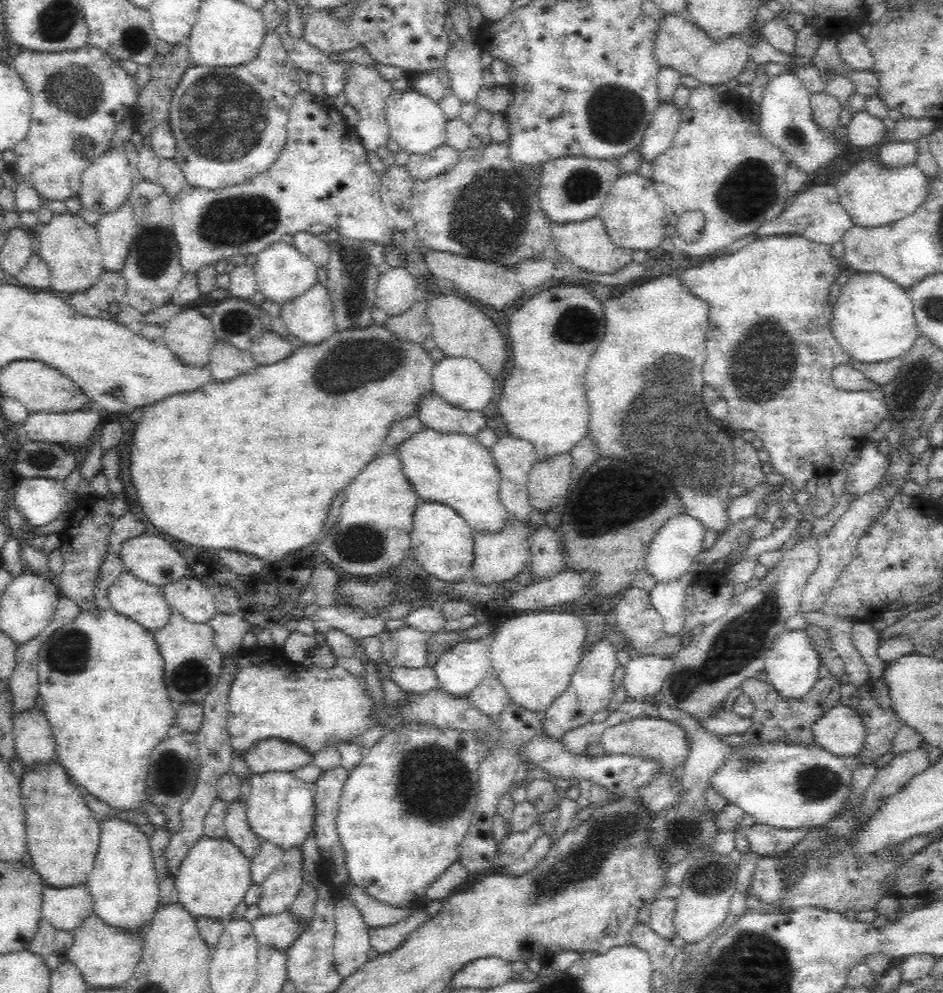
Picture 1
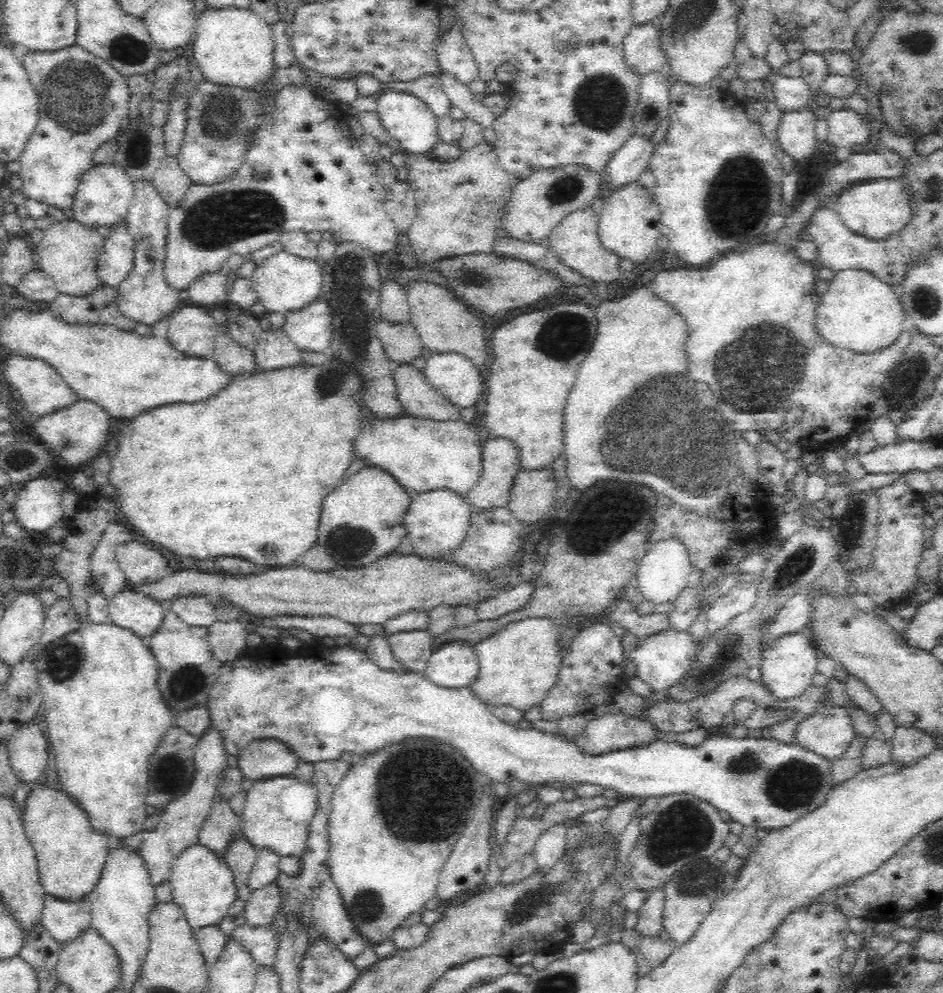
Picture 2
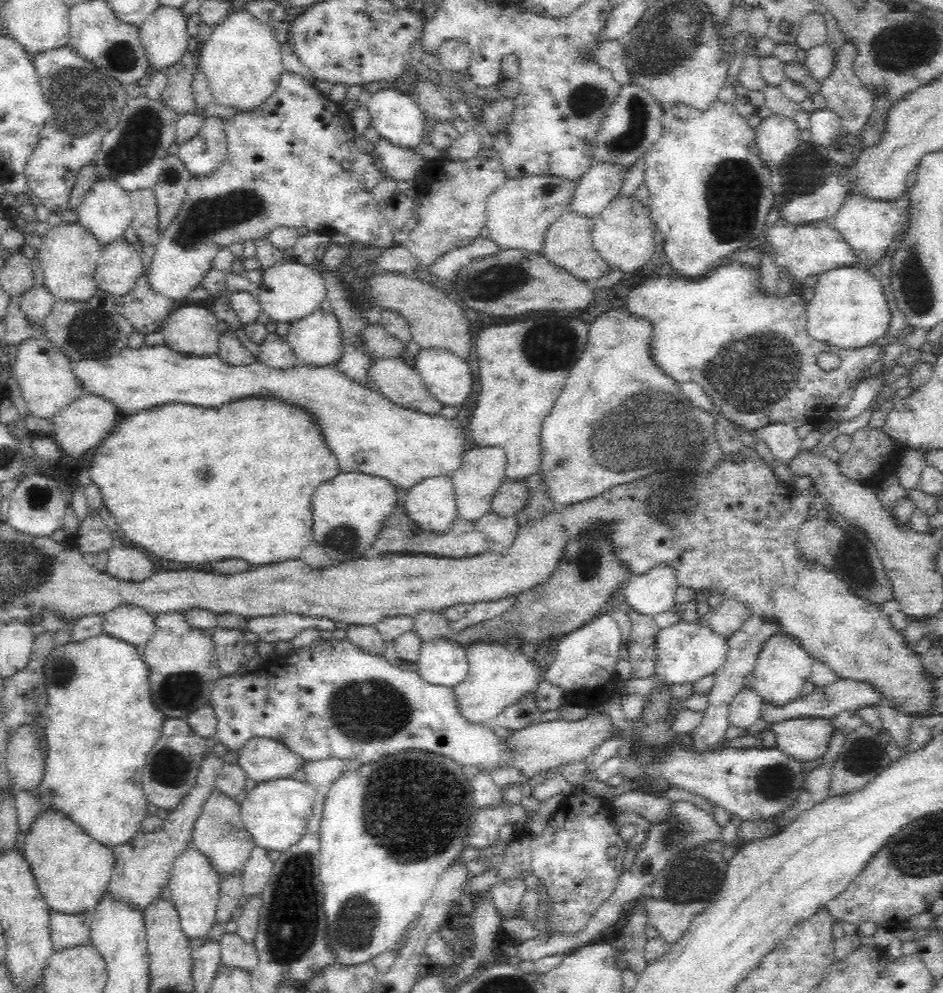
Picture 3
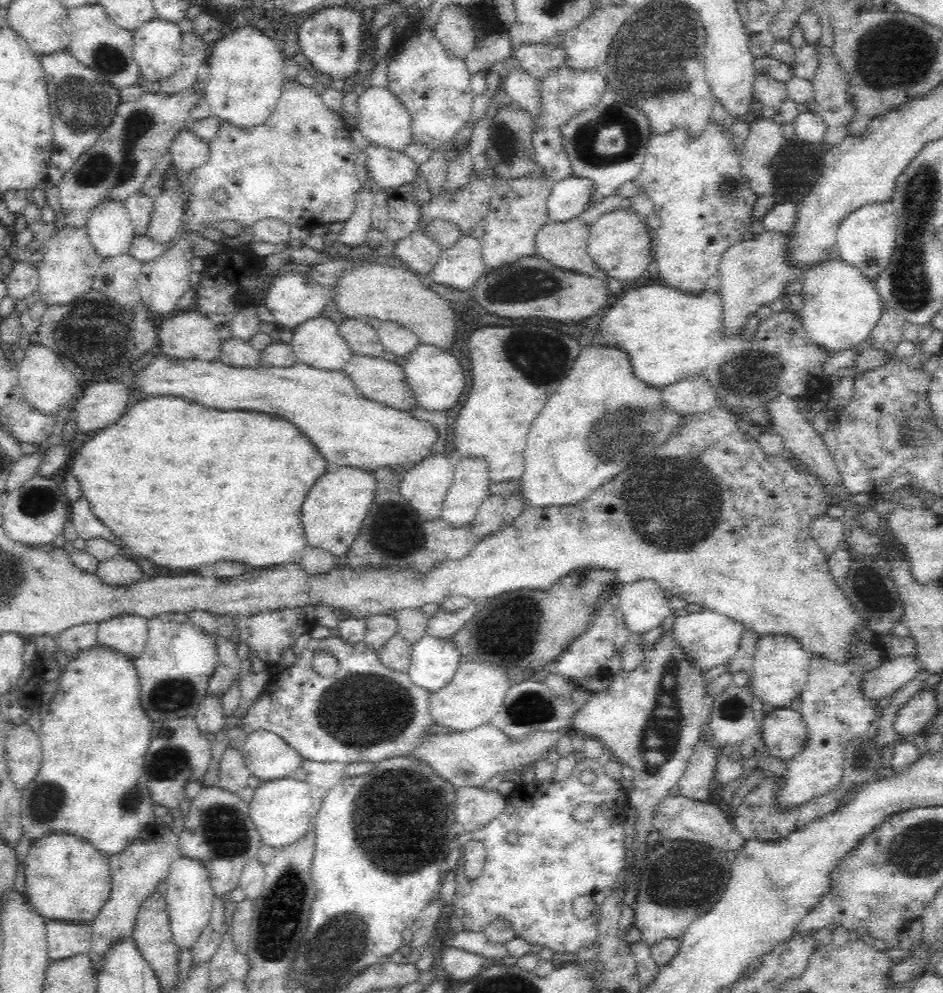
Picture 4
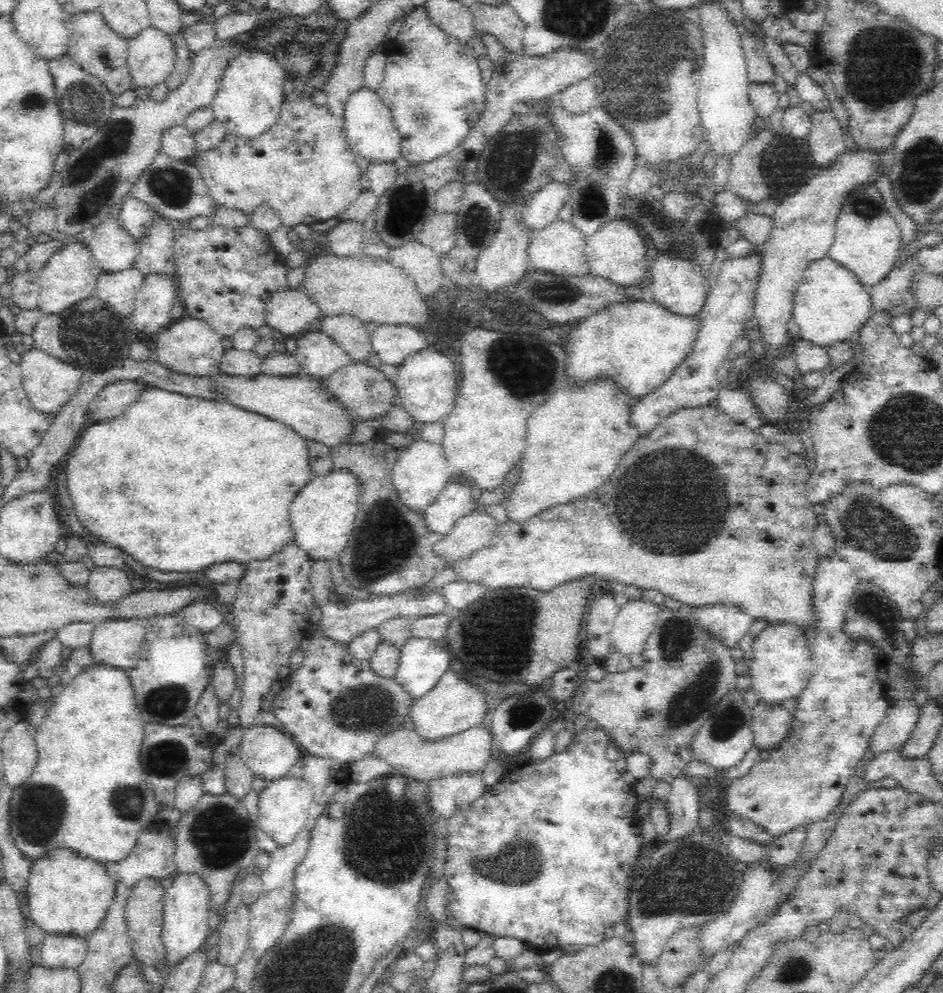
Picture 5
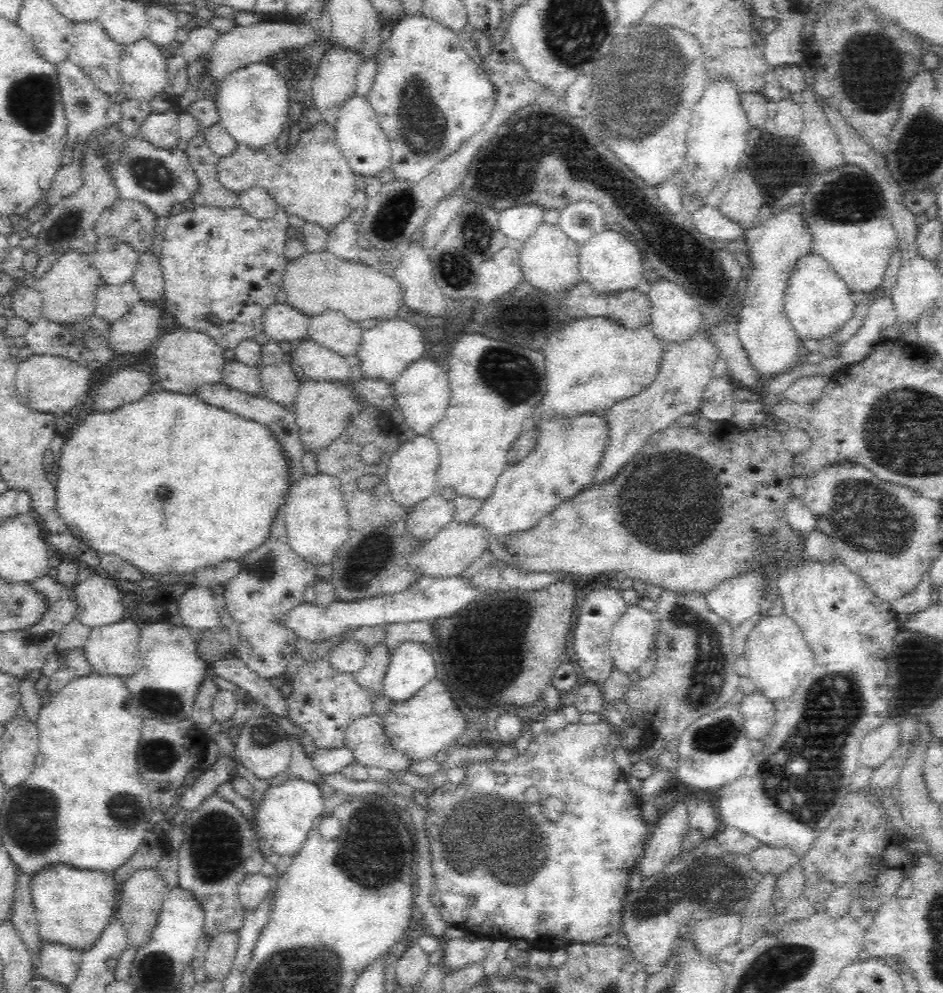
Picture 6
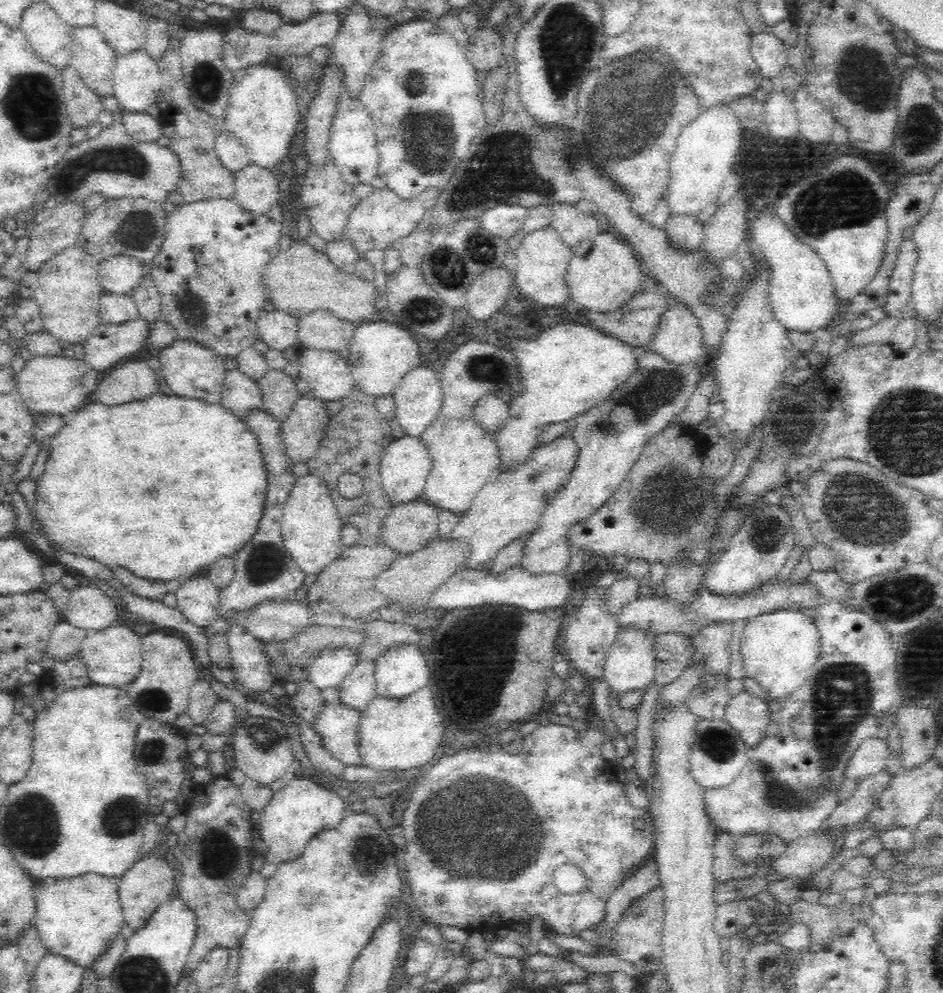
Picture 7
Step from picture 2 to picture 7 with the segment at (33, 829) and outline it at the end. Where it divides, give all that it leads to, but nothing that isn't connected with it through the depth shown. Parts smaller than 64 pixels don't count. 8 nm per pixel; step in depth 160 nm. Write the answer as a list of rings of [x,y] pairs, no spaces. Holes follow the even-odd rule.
[[[76,875],[71,879],[48,879],[38,882],[35,887],[37,915],[35,929],[49,953],[63,956],[72,963],[90,969],[99,956],[103,956],[112,942],[116,940],[122,926],[126,923],[123,904],[119,895],[119,886],[115,878],[106,875]]]

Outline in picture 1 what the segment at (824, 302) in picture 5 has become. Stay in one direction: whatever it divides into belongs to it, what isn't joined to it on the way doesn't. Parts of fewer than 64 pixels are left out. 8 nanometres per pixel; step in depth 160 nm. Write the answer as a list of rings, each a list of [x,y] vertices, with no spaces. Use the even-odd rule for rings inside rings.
[[[847,271],[848,279],[842,284],[834,304],[829,305],[828,328],[837,346],[849,356],[861,362],[874,363],[892,359],[907,352],[919,332],[912,317],[912,299],[904,287],[898,286],[893,280],[876,271]]]

